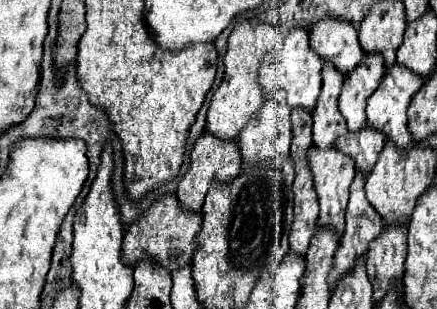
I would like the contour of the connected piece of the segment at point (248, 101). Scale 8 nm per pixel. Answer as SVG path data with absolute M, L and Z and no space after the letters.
M251 21L237 23L235 31L227 39L227 53L225 53L225 77L217 89L217 93L211 99L209 111L207 111L207 125L205 129L221 139L221 141L235 141L241 127L251 119L253 113L257 113L263 107L263 91L257 83L257 71L261 59L271 51L281 49L281 31L273 25L257 23L257 27L251 25Z

